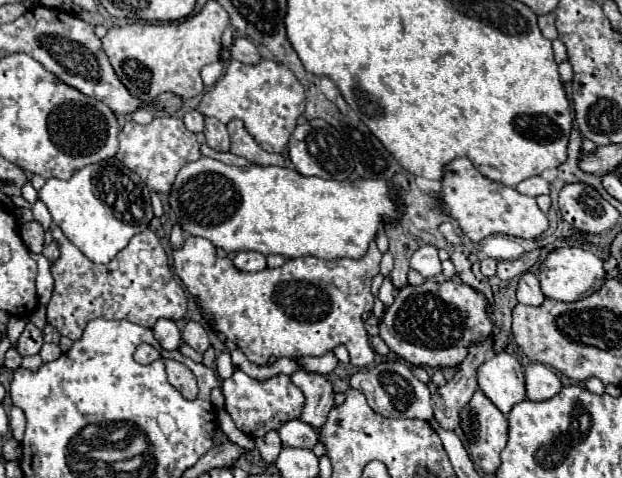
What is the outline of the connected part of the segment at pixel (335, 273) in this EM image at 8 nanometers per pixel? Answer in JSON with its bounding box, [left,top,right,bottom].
[173,235,381,367]

